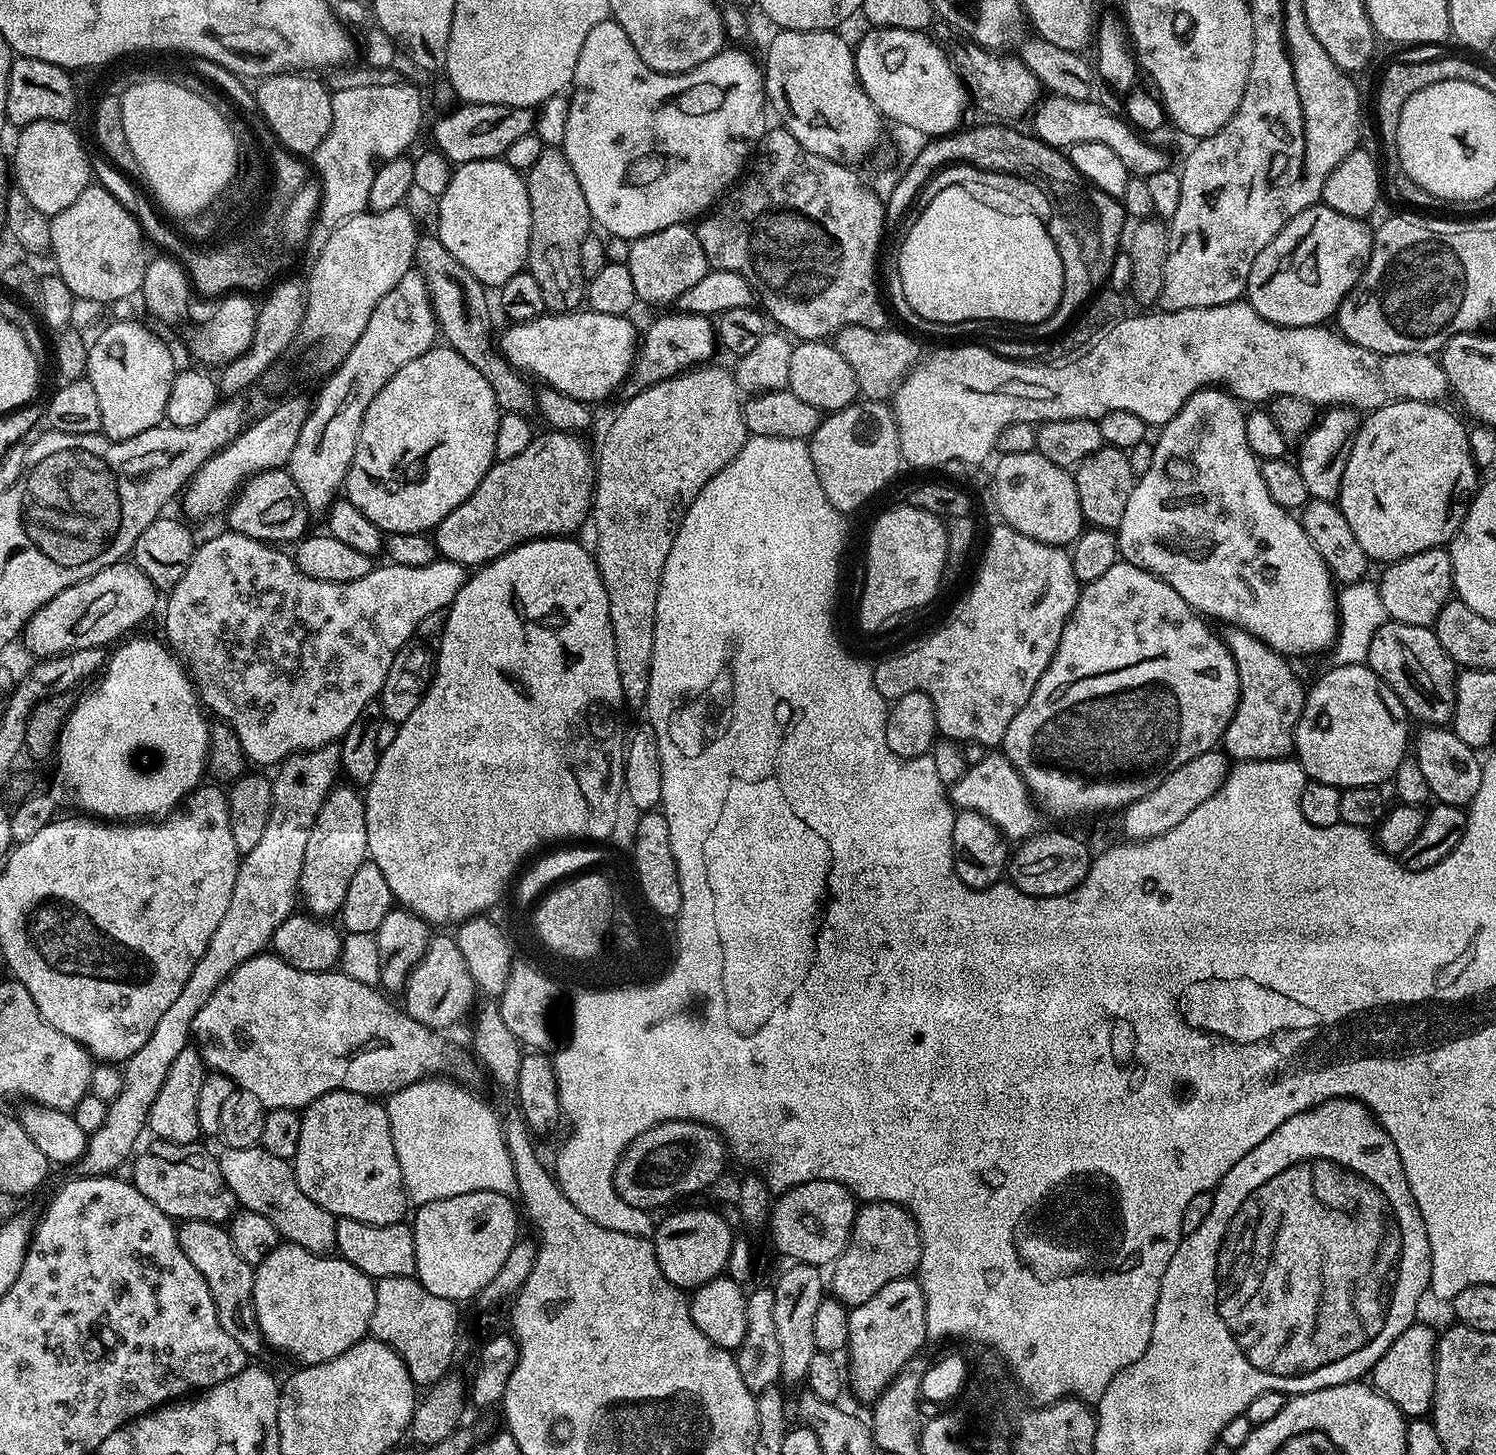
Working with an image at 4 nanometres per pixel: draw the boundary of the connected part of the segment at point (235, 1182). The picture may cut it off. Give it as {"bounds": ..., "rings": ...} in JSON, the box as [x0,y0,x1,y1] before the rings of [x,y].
{"bounds":[218,1146,337,1256],"rings":[[[259,1146],[250,1149],[225,1147],[222,1152],[218,1156],[222,1178],[226,1178],[226,1186],[230,1186],[240,1208],[270,1218],[287,1243],[302,1246],[315,1256],[332,1256],[336,1252],[337,1217],[302,1194],[289,1161],[274,1158],[274,1154]]]}

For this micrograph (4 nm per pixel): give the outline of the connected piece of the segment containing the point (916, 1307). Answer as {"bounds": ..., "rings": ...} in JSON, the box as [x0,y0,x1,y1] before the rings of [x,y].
{"bounds":[846,1276,928,1405],"rings":[[[903,1276],[900,1280],[886,1282],[886,1286],[882,1286],[874,1298],[862,1302],[848,1313],[846,1380],[850,1392],[862,1403],[871,1405],[882,1395],[907,1360],[923,1349],[920,1347],[928,1339],[924,1288],[919,1279]]]}

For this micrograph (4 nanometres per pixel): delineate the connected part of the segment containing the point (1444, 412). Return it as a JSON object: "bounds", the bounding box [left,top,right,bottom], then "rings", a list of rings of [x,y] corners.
{"bounds":[1338,400,1478,562],"rings":[[[1395,400],[1392,404],[1383,404],[1380,408],[1371,409],[1363,417],[1360,429],[1357,430],[1352,440],[1350,458],[1346,462],[1346,470],[1342,474],[1342,486],[1340,487],[1340,499],[1338,501],[1342,514],[1346,514],[1346,522],[1350,522],[1350,530],[1354,530],[1354,538],[1358,538],[1358,546],[1366,550],[1369,561],[1384,560],[1391,562],[1401,560],[1407,556],[1418,554],[1422,550],[1445,547],[1460,528],[1464,516],[1468,513],[1468,506],[1472,502],[1478,487],[1476,472],[1478,465],[1471,454],[1468,442],[1469,429],[1448,408],[1443,408],[1443,403],[1427,404],[1426,402],[1414,402],[1413,400]]]}

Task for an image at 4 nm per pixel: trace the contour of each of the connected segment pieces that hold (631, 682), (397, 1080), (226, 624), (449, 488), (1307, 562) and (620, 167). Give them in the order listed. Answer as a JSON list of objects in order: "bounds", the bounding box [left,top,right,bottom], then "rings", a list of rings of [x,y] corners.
[{"bounds":[591,362,750,709],"rings":[[[716,362],[701,364],[695,368],[689,368],[687,372],[679,372],[668,380],[658,382],[654,386],[644,388],[637,396],[629,396],[623,401],[624,409],[612,420],[612,425],[608,428],[608,433],[604,436],[604,441],[600,444],[600,456],[595,461],[596,465],[596,487],[592,497],[591,519],[596,519],[596,548],[594,555],[596,565],[602,574],[602,582],[606,586],[606,594],[610,598],[610,622],[614,630],[614,646],[616,647],[616,657],[618,658],[618,676],[622,678],[622,694],[625,705],[629,709],[645,707],[648,698],[648,687],[650,686],[650,662],[654,654],[654,622],[656,621],[656,599],[658,590],[662,582],[662,574],[666,566],[666,554],[670,554],[670,546],[674,546],[676,532],[684,520],[686,510],[694,502],[696,495],[727,466],[742,450],[744,443],[748,441],[750,435],[746,422],[744,421],[744,405],[742,403],[742,393],[736,384],[736,377],[731,371],[719,368]]]},{"bounds":[190,954,467,1110],"rings":[[[261,954],[250,958],[246,962],[242,962],[242,966],[238,966],[233,970],[216,987],[214,994],[210,994],[210,1000],[202,1006],[202,1010],[198,1010],[198,1014],[192,1023],[190,1036],[194,1041],[196,1051],[199,1052],[200,1057],[204,1059],[205,1065],[209,1069],[221,1072],[223,1076],[229,1076],[239,1091],[254,1094],[254,1098],[258,1098],[258,1102],[261,1103],[265,1110],[274,1108],[303,1110],[318,1098],[322,1098],[322,1094],[337,1092],[338,1090],[346,1090],[354,1094],[362,1094],[363,1096],[371,1096],[373,1098],[387,1098],[393,1092],[402,1090],[414,1082],[436,1078],[441,1074],[454,1074],[457,1081],[467,1081],[467,1070],[460,1068],[464,1064],[463,1058],[440,1037],[443,1035],[439,1031],[422,1026],[422,1022],[410,1018],[403,1007],[396,1005],[395,1008],[387,999],[391,1000],[379,987],[373,986],[371,983],[355,981],[354,978],[348,977],[341,970],[330,972],[294,970],[294,966],[282,962],[275,954]]]},{"bounds":[162,530,466,766],"rings":[[[224,530],[221,536],[212,536],[208,541],[201,543],[197,547],[196,553],[190,558],[190,566],[186,566],[186,574],[182,574],[182,578],[178,578],[178,582],[167,593],[168,605],[164,608],[164,633],[162,633],[163,639],[171,646],[172,650],[184,661],[187,671],[190,673],[199,693],[201,701],[205,709],[217,712],[221,721],[227,722],[229,726],[234,730],[234,734],[238,738],[238,742],[242,746],[245,757],[249,761],[252,760],[253,765],[264,766],[260,764],[272,764],[271,766],[279,766],[288,759],[289,756],[294,755],[296,752],[313,752],[316,748],[324,748],[328,744],[335,744],[343,740],[346,730],[350,730],[350,722],[354,722],[354,718],[358,718],[358,714],[362,714],[362,709],[368,704],[373,703],[379,697],[382,686],[386,682],[386,674],[390,674],[390,665],[394,663],[396,657],[396,651],[402,647],[402,645],[409,643],[417,635],[416,627],[418,622],[422,622],[422,618],[426,618],[426,614],[434,614],[434,610],[445,610],[448,605],[451,604],[452,599],[458,594],[458,590],[462,590],[466,579],[465,565],[454,562],[453,560],[445,560],[438,558],[434,562],[430,562],[426,566],[398,566],[391,562],[385,563],[385,568],[380,566],[373,567],[370,574],[366,574],[366,578],[358,578],[358,582],[322,582],[318,578],[312,578],[310,574],[306,574],[301,568],[296,565],[295,559],[291,555],[288,556],[284,552],[279,552],[279,547],[273,546],[271,543],[263,540],[255,540],[250,538],[246,534],[241,532],[234,532],[231,530]]]},{"bounds":[346,346,501,534],"rings":[[[434,346],[426,354],[422,354],[422,358],[414,358],[414,362],[402,366],[402,370],[398,370],[398,374],[394,374],[394,378],[390,378],[390,382],[386,382],[382,390],[378,390],[374,402],[370,402],[366,418],[362,418],[362,430],[358,434],[358,450],[348,471],[346,498],[354,502],[354,506],[358,506],[358,510],[362,510],[362,514],[366,514],[366,518],[370,518],[370,522],[374,522],[374,526],[378,526],[385,534],[431,533],[442,522],[442,518],[450,514],[450,510],[458,510],[458,506],[462,506],[462,502],[466,502],[466,498],[470,498],[470,494],[478,490],[478,482],[482,482],[482,478],[486,478],[486,474],[492,468],[496,460],[494,438],[498,434],[501,415],[498,402],[494,398],[494,390],[482,373],[474,370],[474,366],[470,366],[470,362],[466,362],[466,358],[462,358],[462,354],[458,354],[454,349]]]},{"bounds":[1118,386,1338,658],"rings":[[[1209,386],[1198,389],[1184,403],[1182,410],[1178,410],[1178,414],[1174,414],[1174,418],[1170,418],[1170,422],[1163,425],[1162,438],[1152,449],[1150,470],[1146,470],[1146,474],[1142,474],[1135,481],[1125,514],[1122,515],[1121,524],[1118,527],[1120,556],[1127,563],[1138,566],[1162,578],[1162,582],[1174,586],[1174,590],[1178,590],[1178,594],[1182,594],[1182,598],[1197,613],[1208,618],[1214,616],[1226,620],[1226,624],[1230,626],[1245,628],[1259,640],[1266,642],[1266,646],[1282,653],[1283,656],[1295,658],[1295,656],[1312,656],[1315,652],[1326,651],[1327,653],[1335,645],[1338,631],[1337,589],[1334,587],[1326,562],[1322,562],[1322,554],[1314,550],[1314,542],[1310,542],[1306,530],[1302,530],[1299,519],[1289,509],[1278,506],[1274,498],[1270,498],[1270,490],[1266,490],[1266,482],[1262,482],[1261,461],[1246,442],[1246,422],[1244,421],[1246,412],[1245,409],[1240,408],[1243,408],[1241,401],[1237,400],[1231,392],[1220,386]]]},{"bounds":[562,18,766,241],"rings":[[[609,18],[598,22],[598,26],[594,26],[594,30],[590,30],[590,34],[586,34],[586,42],[582,42],[582,50],[578,50],[578,66],[574,66],[574,78],[571,82],[572,89],[568,101],[570,118],[566,118],[566,138],[562,145],[562,151],[570,162],[570,170],[574,170],[574,174],[578,178],[578,186],[582,186],[582,194],[586,194],[586,206],[590,206],[593,221],[597,225],[601,224],[608,236],[621,236],[633,241],[639,236],[666,230],[666,226],[688,224],[703,217],[737,183],[738,177],[745,171],[749,161],[753,159],[766,131],[766,123],[764,124],[764,108],[766,112],[764,74],[761,65],[757,61],[755,64],[746,53],[728,51],[722,50],[714,58],[694,66],[694,70],[689,72],[666,74],[665,72],[656,72],[650,66],[646,66],[646,62],[642,62],[642,58],[638,58],[638,50],[634,50],[634,42],[630,42],[630,38],[626,38],[626,30],[622,30],[622,26],[616,20]]]}]

